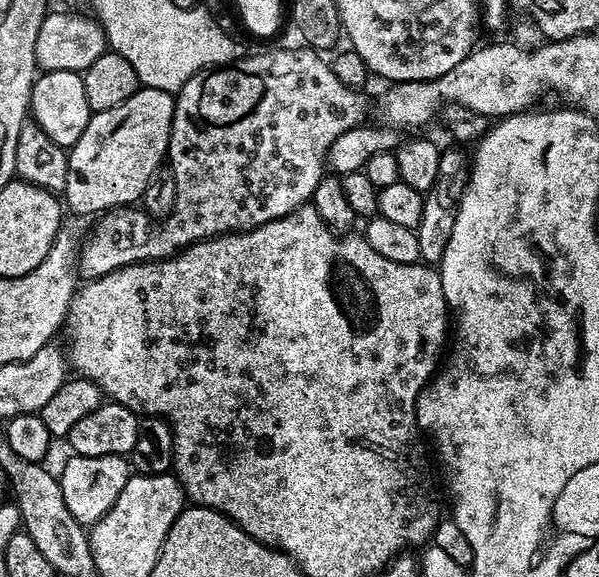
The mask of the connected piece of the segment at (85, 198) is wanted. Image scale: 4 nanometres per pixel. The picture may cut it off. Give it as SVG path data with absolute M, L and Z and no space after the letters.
M139 87L132 98L112 106L112 110L95 112L91 115L84 134L68 149L68 182L64 193L64 204L78 216L105 214L116 208L134 206L143 199L149 182L163 167L170 151L172 118L174 117L174 96L164 90Z

